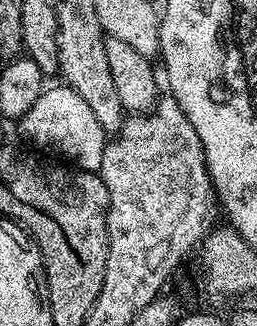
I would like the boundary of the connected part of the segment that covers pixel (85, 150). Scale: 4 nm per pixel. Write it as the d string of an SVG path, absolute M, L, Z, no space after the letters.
M59 85L59 87L47 86L36 97L36 105L24 113L20 121L23 133L40 147L54 149L60 154L74 160L81 170L99 172L103 163L103 151L108 142L108 135L96 121L92 114L92 108L84 102L84 97L76 93L71 87Z

